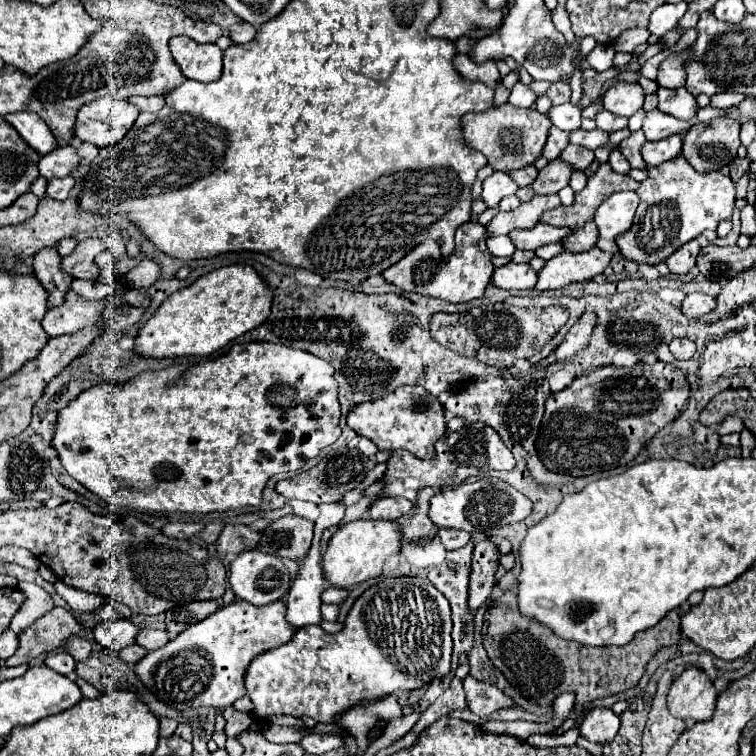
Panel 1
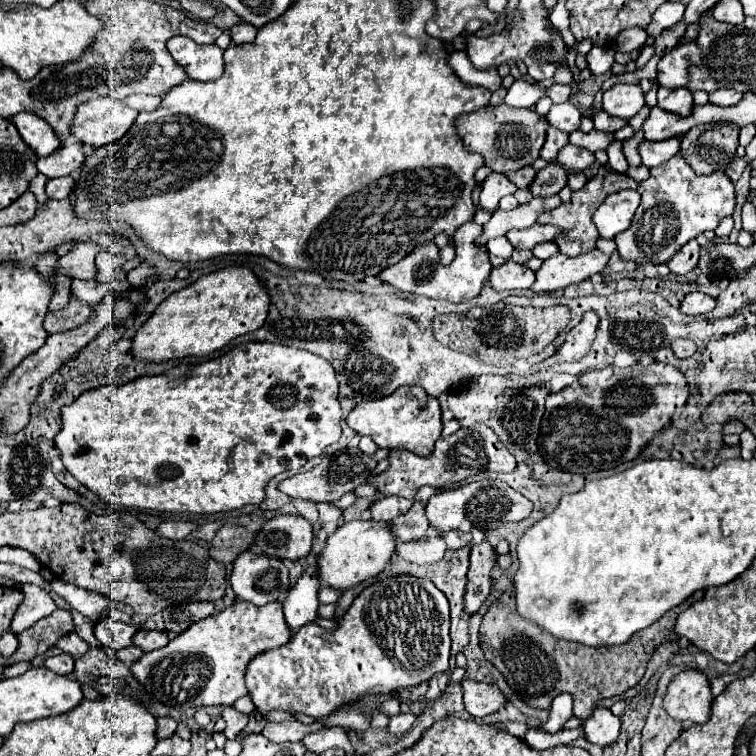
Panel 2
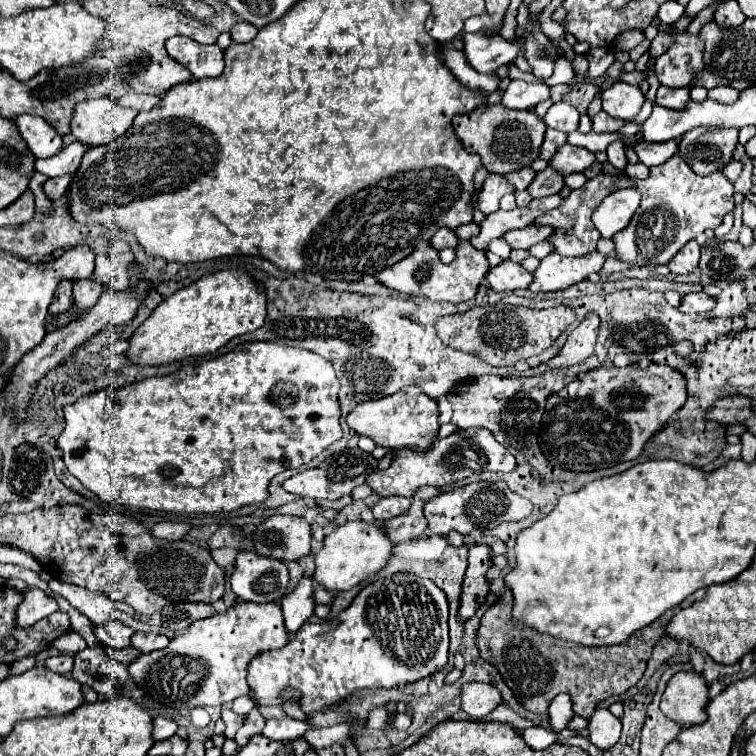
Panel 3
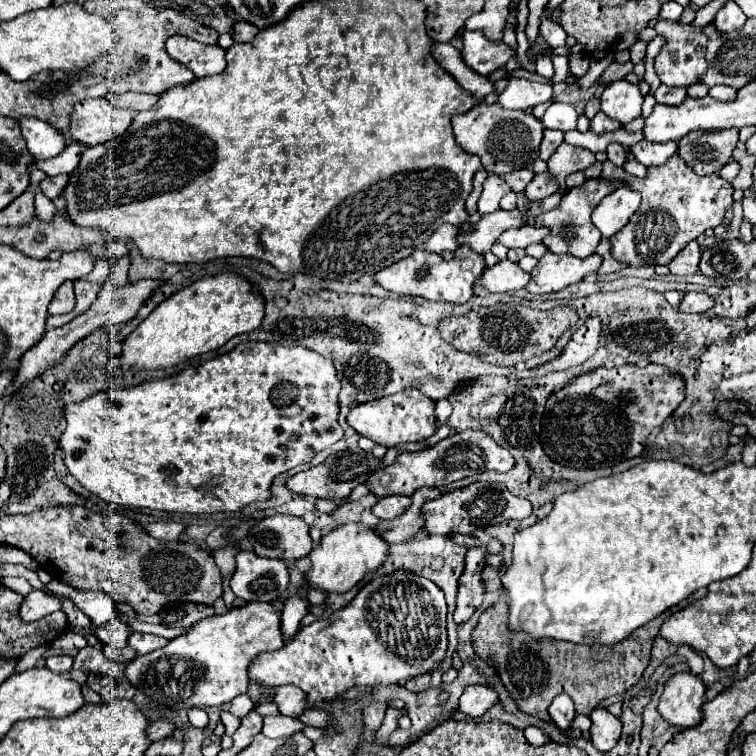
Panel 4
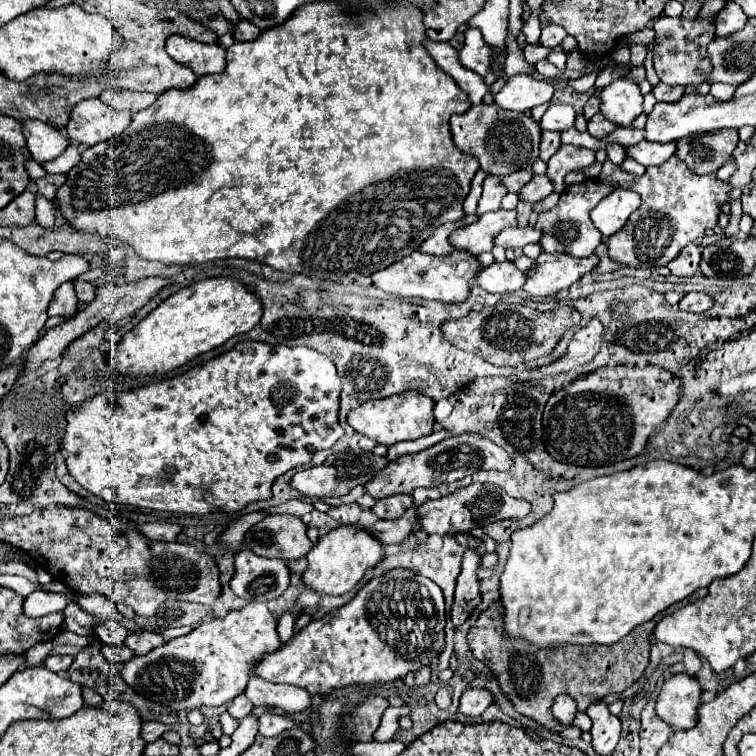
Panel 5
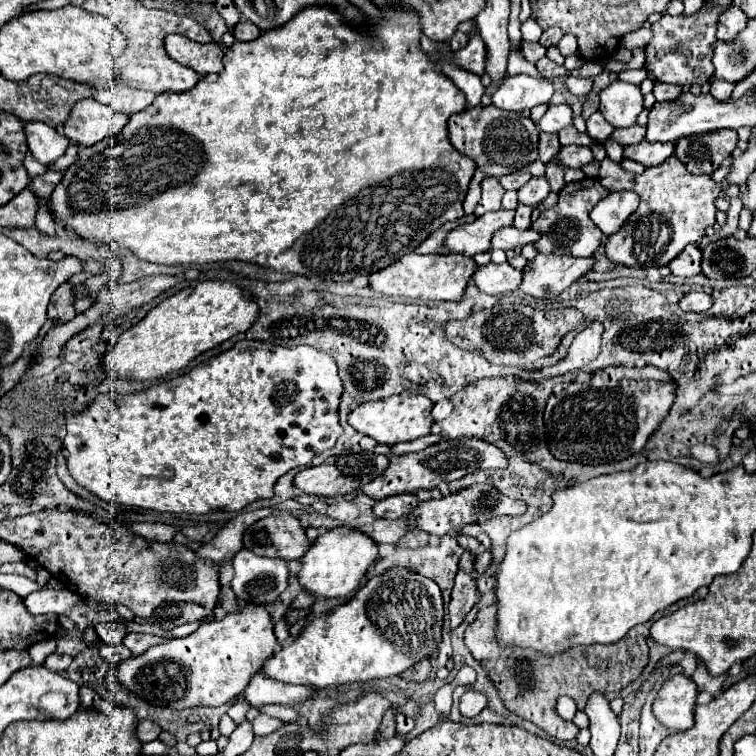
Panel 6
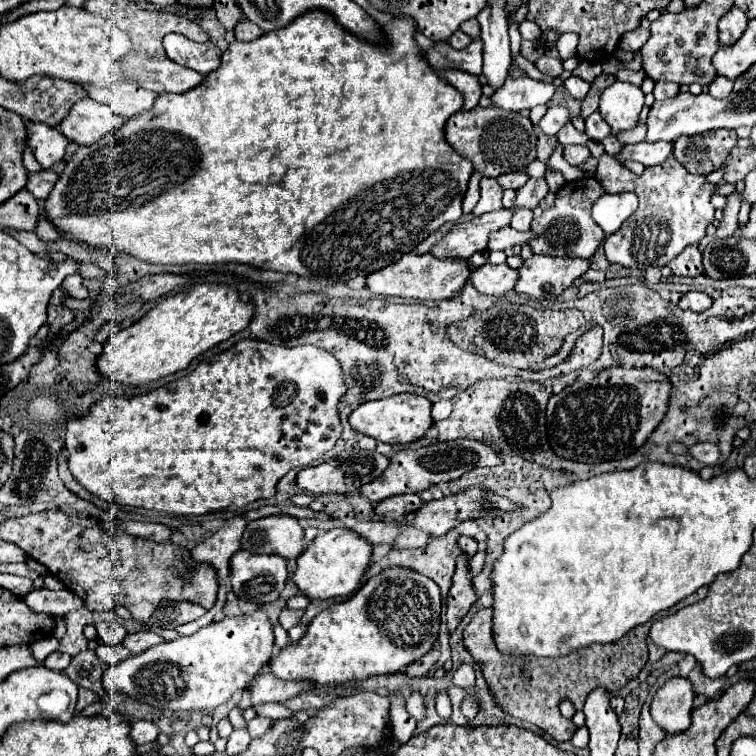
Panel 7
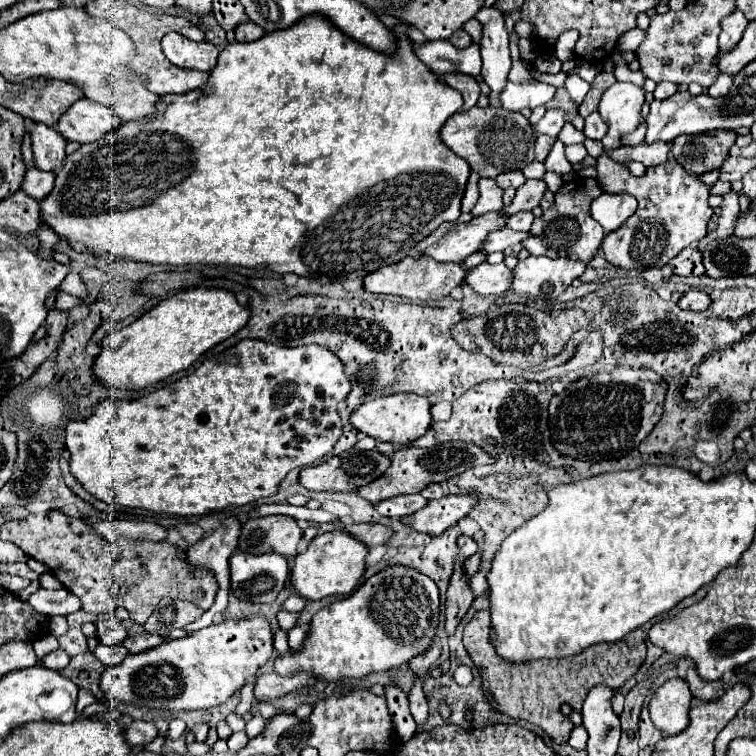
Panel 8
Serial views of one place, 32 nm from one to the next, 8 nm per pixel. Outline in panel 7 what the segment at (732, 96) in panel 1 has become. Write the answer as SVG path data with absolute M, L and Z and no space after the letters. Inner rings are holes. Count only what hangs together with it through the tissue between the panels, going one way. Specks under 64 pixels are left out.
M718 76L712 84L710 84L710 96L714 98L728 98L732 92L732 80L726 76Z

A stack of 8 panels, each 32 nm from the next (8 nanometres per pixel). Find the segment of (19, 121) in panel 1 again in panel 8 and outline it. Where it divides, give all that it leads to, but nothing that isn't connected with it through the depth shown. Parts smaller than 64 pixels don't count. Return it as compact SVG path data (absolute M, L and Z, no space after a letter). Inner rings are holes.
M30 122L28 132L32 136L34 166L38 166L38 170L48 170L48 172L58 170L66 158L64 136L58 134L54 128L38 122Z

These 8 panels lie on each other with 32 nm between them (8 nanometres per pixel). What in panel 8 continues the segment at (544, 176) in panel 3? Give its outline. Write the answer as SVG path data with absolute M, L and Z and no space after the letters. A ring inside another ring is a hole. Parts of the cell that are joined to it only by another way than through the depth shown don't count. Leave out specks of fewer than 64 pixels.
M526 180L526 184L522 188L518 188L514 200L510 206L504 206L502 212L506 212L506 216L512 216L516 212L524 212L524 210L532 210L540 204L542 196L546 190L546 182L544 180Z

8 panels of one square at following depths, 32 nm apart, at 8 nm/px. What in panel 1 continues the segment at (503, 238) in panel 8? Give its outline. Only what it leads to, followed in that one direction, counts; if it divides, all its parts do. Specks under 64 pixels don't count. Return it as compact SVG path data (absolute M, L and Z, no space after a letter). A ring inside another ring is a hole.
M536 224L534 228L510 232L508 236L514 240L514 246L518 250L536 250L538 246L544 246L544 244L550 244L550 242L560 242L570 232L572 232L570 228L558 228L558 226L550 226L550 224Z

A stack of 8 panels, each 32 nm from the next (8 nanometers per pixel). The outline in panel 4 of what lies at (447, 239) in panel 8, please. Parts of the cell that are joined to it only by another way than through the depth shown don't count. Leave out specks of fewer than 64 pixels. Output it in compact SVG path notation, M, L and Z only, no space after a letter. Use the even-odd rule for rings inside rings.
M496 210L492 214L484 214L480 222L476 222L470 232L458 232L456 242L458 246L470 246L474 252L484 254L490 252L492 244L496 238L506 230L506 228L520 228L522 226L522 216L518 210Z

